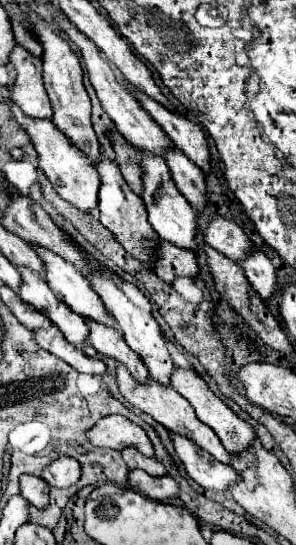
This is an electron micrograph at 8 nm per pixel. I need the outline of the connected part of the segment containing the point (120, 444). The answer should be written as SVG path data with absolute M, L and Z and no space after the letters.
M109 415L109 417L99 419L87 431L87 439L95 447L117 449L117 451L121 451L125 447L135 447L143 455L153 457L153 445L149 441L149 437L145 435L145 431L121 415Z

